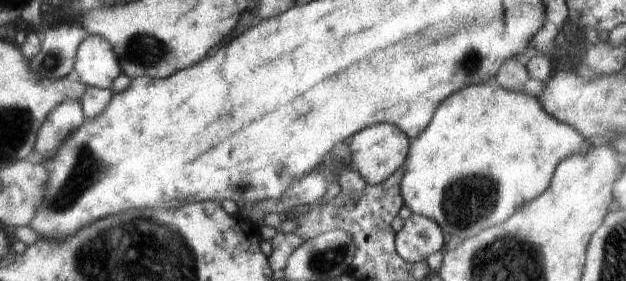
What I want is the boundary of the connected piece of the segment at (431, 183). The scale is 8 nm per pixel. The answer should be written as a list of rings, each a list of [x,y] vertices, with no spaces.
[[[493,82],[472,84],[448,97],[435,111],[427,130],[411,140],[400,184],[404,204],[408,213],[434,220],[454,239],[476,236],[480,230],[508,220],[514,208],[539,198],[550,188],[560,162],[586,152],[591,143],[574,126],[548,114],[539,98],[505,90]]]

